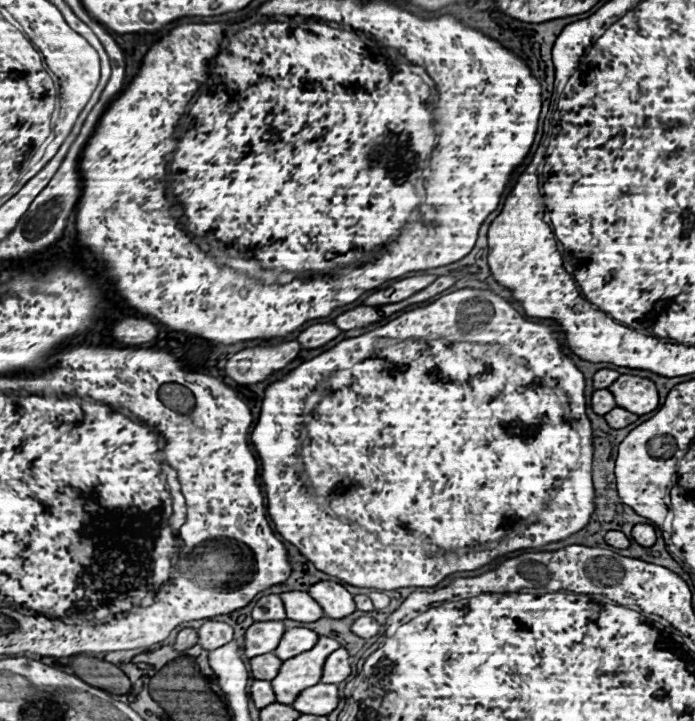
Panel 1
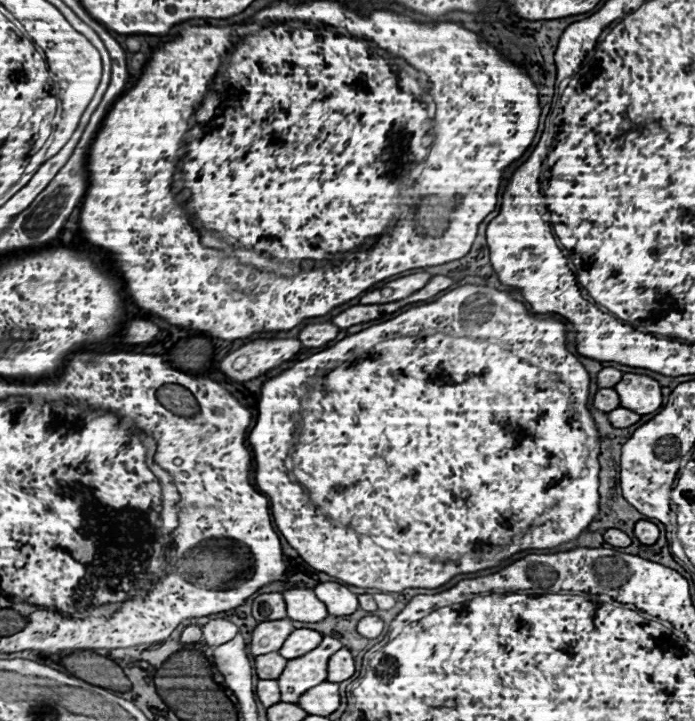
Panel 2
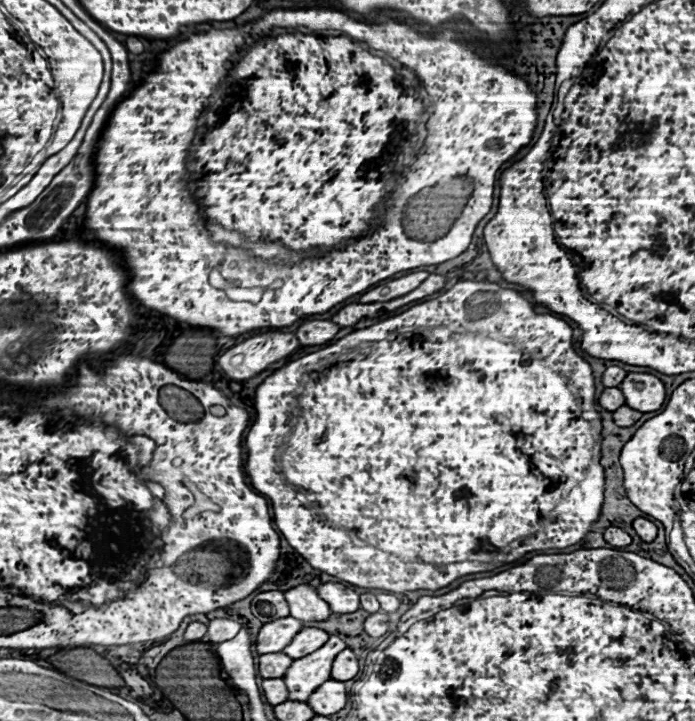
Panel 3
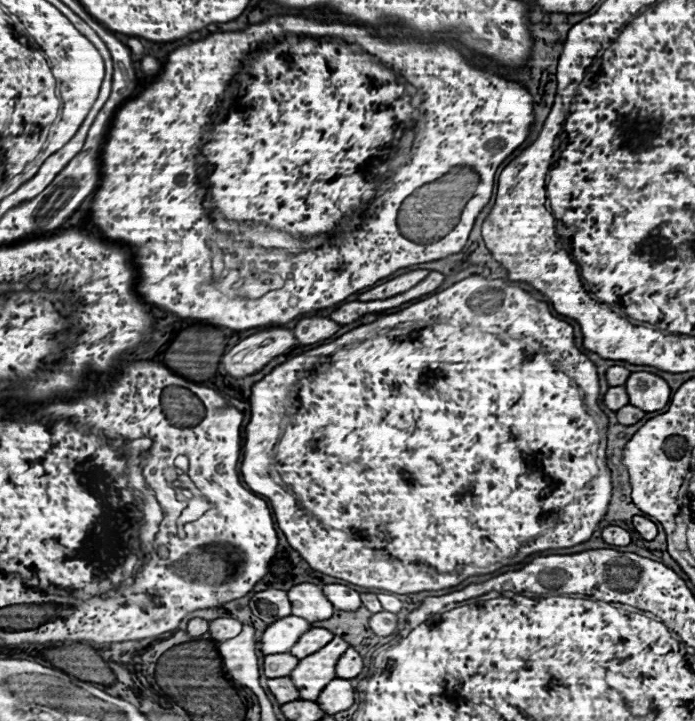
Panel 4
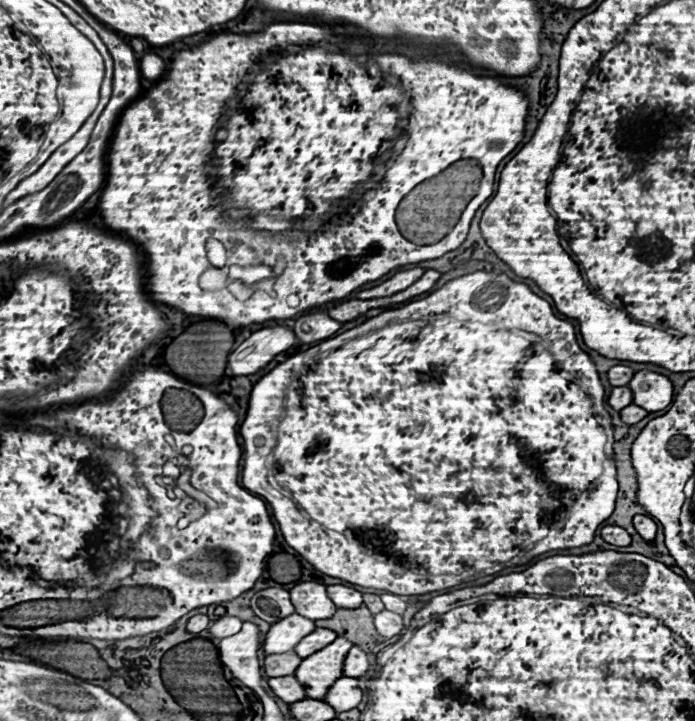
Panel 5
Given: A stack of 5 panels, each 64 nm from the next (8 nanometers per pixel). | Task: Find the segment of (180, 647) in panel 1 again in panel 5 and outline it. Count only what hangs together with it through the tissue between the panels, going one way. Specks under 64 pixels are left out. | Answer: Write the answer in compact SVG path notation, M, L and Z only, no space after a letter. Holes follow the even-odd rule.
M196 614L196 616L192 616L190 620L188 620L188 630L190 632L194 632L194 634L198 634L198 632L202 632L202 630L206 630L208 628L208 616L206 614Z

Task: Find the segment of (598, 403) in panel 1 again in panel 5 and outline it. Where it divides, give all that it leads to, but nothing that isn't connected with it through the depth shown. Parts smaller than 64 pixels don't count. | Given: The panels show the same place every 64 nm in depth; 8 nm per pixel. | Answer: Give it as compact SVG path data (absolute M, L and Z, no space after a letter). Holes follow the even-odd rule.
M616 386L616 388L612 388L608 402L614 410L626 408L626 404L632 404L632 390L628 386Z

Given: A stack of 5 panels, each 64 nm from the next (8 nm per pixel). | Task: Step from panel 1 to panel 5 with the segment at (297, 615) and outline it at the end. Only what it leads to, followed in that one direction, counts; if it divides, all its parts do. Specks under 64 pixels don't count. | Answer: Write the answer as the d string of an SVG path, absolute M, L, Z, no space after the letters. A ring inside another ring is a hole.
M300 582L290 590L292 604L296 612L310 618L310 620L326 620L332 618L338 610L330 600L326 586L318 582Z

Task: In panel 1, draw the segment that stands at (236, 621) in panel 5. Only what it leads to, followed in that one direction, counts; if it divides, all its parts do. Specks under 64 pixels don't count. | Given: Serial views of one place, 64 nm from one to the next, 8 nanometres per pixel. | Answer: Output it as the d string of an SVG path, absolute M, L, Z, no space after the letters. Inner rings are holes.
M210 620L198 628L198 636L200 636L198 644L202 644L204 650L214 650L220 648L222 644L228 644L234 638L234 628L226 622Z

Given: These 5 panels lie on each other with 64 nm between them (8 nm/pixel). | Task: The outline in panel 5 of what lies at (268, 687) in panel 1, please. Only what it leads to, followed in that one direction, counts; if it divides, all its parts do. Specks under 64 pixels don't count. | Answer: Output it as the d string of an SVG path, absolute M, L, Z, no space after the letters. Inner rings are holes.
M278 676L278 678L270 678L268 680L272 692L282 698L284 702L292 704L294 700L304 700L306 692L302 688L302 684L298 684L298 680L294 676Z

